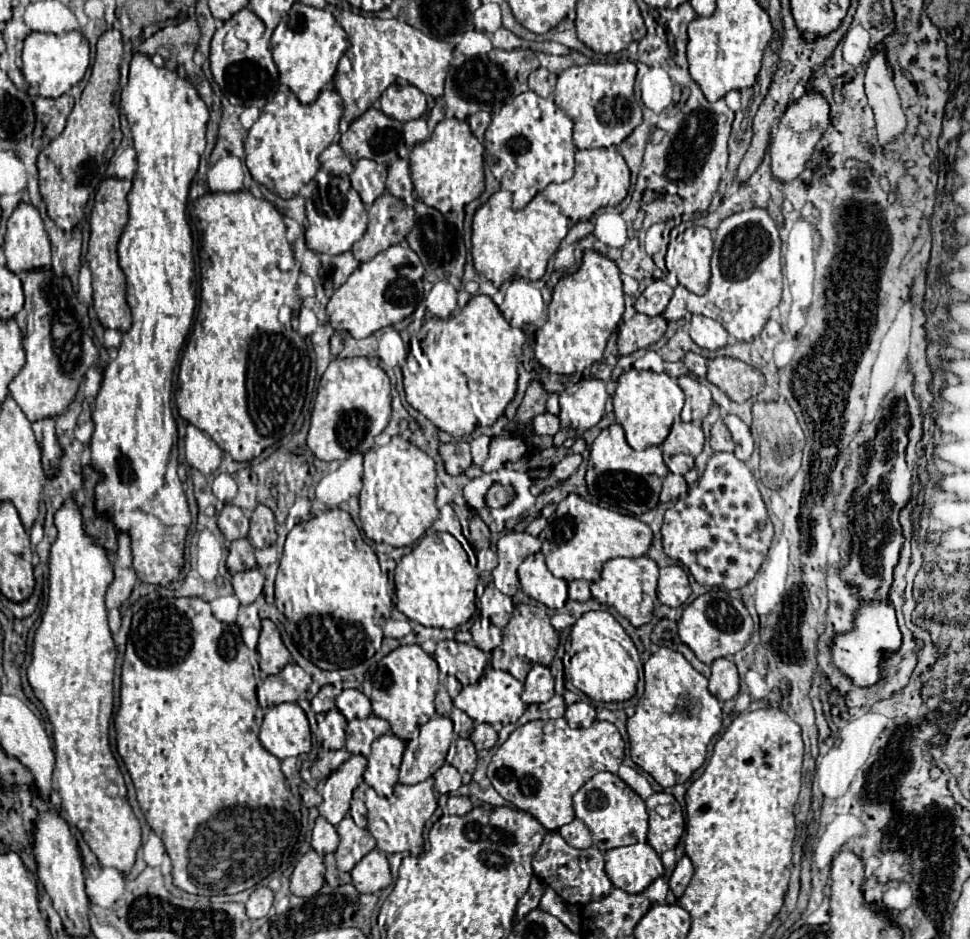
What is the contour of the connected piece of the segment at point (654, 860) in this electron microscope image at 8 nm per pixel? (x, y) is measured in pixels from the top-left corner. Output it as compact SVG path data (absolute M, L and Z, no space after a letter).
M643 842L607 850L605 872L615 888L641 894L653 880L663 876L663 864L659 854Z

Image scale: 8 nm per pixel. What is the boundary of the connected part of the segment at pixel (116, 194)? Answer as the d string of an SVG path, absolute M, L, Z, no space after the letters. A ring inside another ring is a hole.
M107 178L101 182L97 194L95 194L95 204L91 210L91 240L89 240L89 252L87 252L87 262L93 274L93 308L97 312L99 322L105 328L113 328L119 332L127 332L131 326L131 310L125 302L125 274L119 268L117 262L117 242L119 236L127 224L127 194L131 190L129 180L121 178Z

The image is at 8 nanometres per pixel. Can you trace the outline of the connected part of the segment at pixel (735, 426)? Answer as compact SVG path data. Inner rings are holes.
M727 414L723 416L723 422L727 424L727 428L731 430L733 434L733 440L735 440L735 456L739 460L749 460L751 454L753 454L753 438L751 438L751 432L749 432L749 426L735 414Z

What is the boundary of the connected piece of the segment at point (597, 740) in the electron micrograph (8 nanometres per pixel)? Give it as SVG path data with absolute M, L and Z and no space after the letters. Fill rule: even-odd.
M565 718L557 720L535 720L527 722L525 726L519 726L511 732L505 744L497 748L493 754L489 766L487 766L487 778L495 786L495 790L513 806L519 810L529 812L535 816L547 830L559 830L561 826L569 824L575 818L573 812L573 794L597 772L607 770L607 772L617 772L619 764L623 762L625 756L625 742L617 730L615 724L611 722L593 722L589 728L569 728Z

